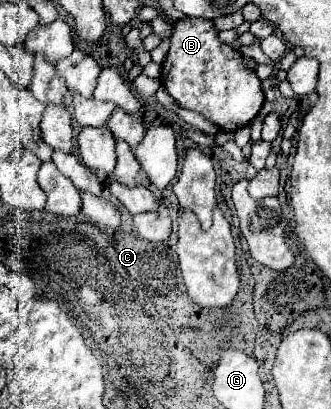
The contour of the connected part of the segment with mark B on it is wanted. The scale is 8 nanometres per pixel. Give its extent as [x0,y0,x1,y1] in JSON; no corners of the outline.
[161,17,265,133]

